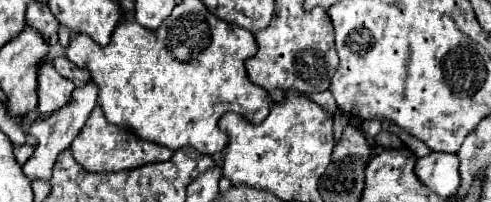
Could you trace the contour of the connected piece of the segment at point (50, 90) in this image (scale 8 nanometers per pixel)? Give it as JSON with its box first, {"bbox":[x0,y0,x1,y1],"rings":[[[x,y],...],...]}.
{"bbox":[38,64,74,114],"rings":[[[42,64],[38,70],[38,110],[40,114],[50,114],[60,110],[70,102],[74,84],[60,76],[50,64]]]}

